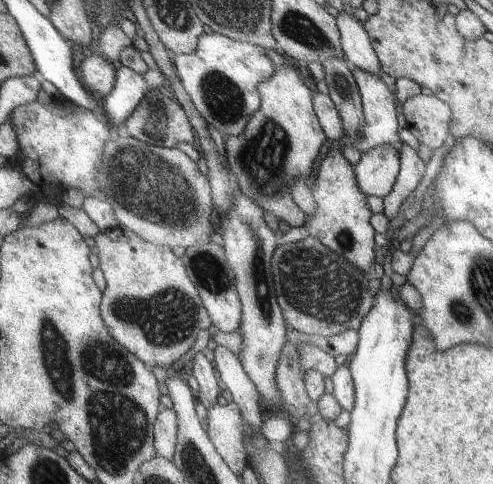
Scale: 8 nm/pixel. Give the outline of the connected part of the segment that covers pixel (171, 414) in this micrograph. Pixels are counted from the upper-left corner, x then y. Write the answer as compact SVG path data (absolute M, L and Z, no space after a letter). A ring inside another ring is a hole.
M164 409L154 422L156 455L173 460L178 432L178 418L174 409Z

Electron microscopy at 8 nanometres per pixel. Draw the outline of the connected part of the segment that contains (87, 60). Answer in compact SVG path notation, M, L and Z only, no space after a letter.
M86 52L82 55L81 70L86 88L94 94L107 97L112 94L118 82L119 63L112 62L99 53Z

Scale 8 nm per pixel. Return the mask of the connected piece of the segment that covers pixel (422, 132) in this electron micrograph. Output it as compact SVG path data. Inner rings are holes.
M436 95L412 96L404 102L407 128L415 136L415 143L422 143L431 149L440 149L450 134L450 106Z

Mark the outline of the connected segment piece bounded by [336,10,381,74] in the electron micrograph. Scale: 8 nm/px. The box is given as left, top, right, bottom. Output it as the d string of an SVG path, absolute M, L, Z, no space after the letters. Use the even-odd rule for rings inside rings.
M342 10L336 17L339 29L342 31L342 45L345 52L345 59L352 62L356 68L379 74L380 59L372 48L370 36L366 32L363 23Z

